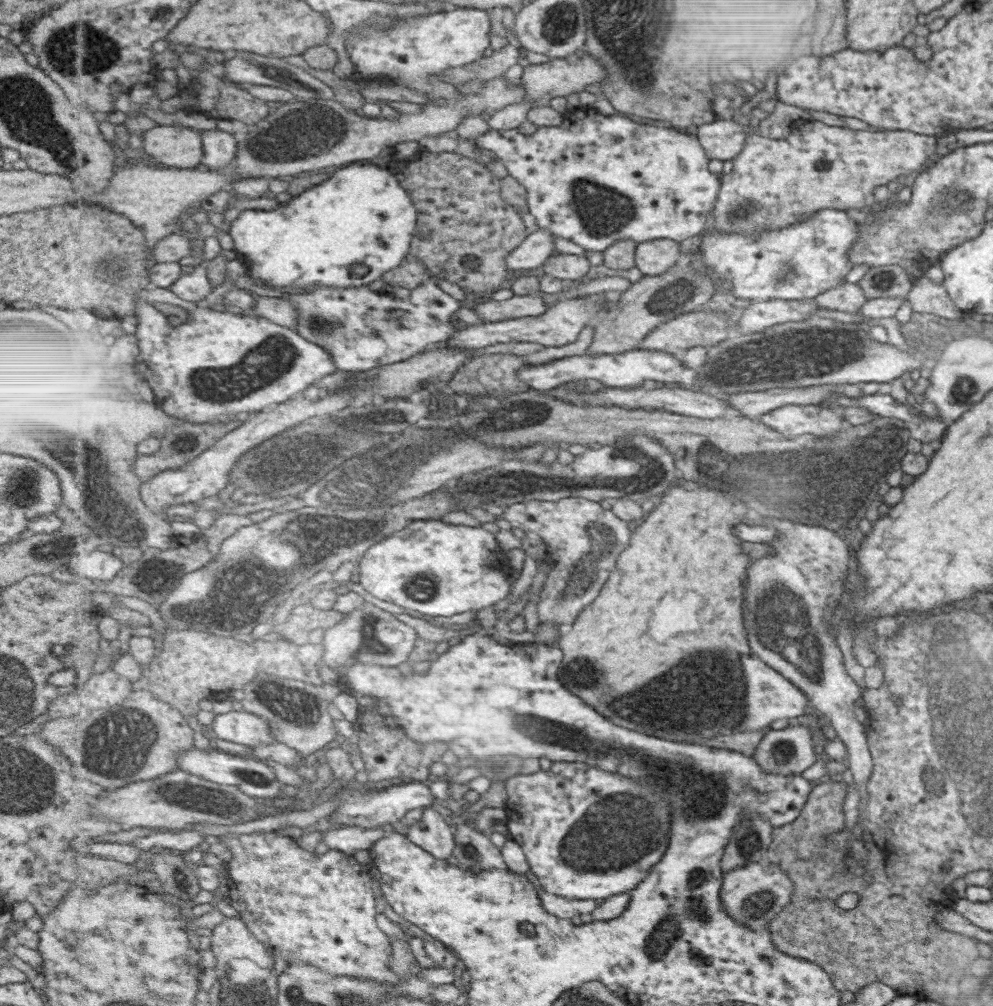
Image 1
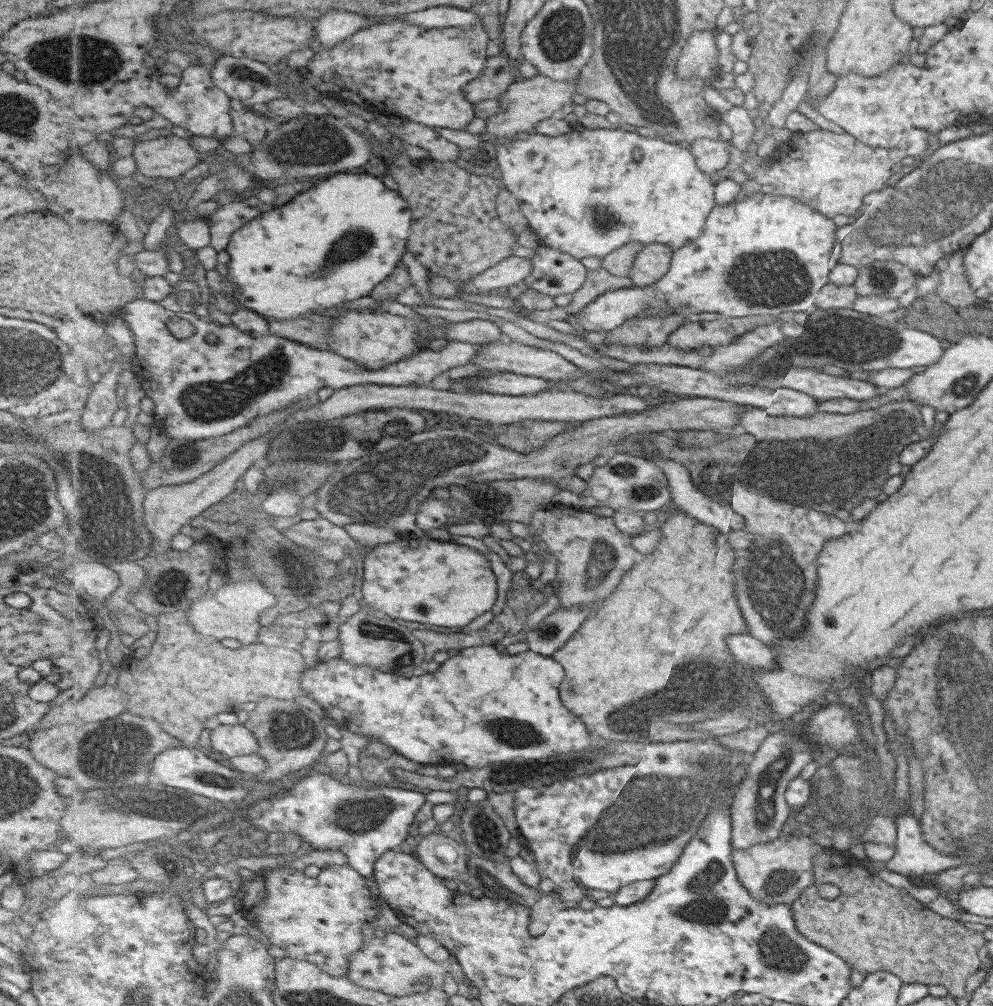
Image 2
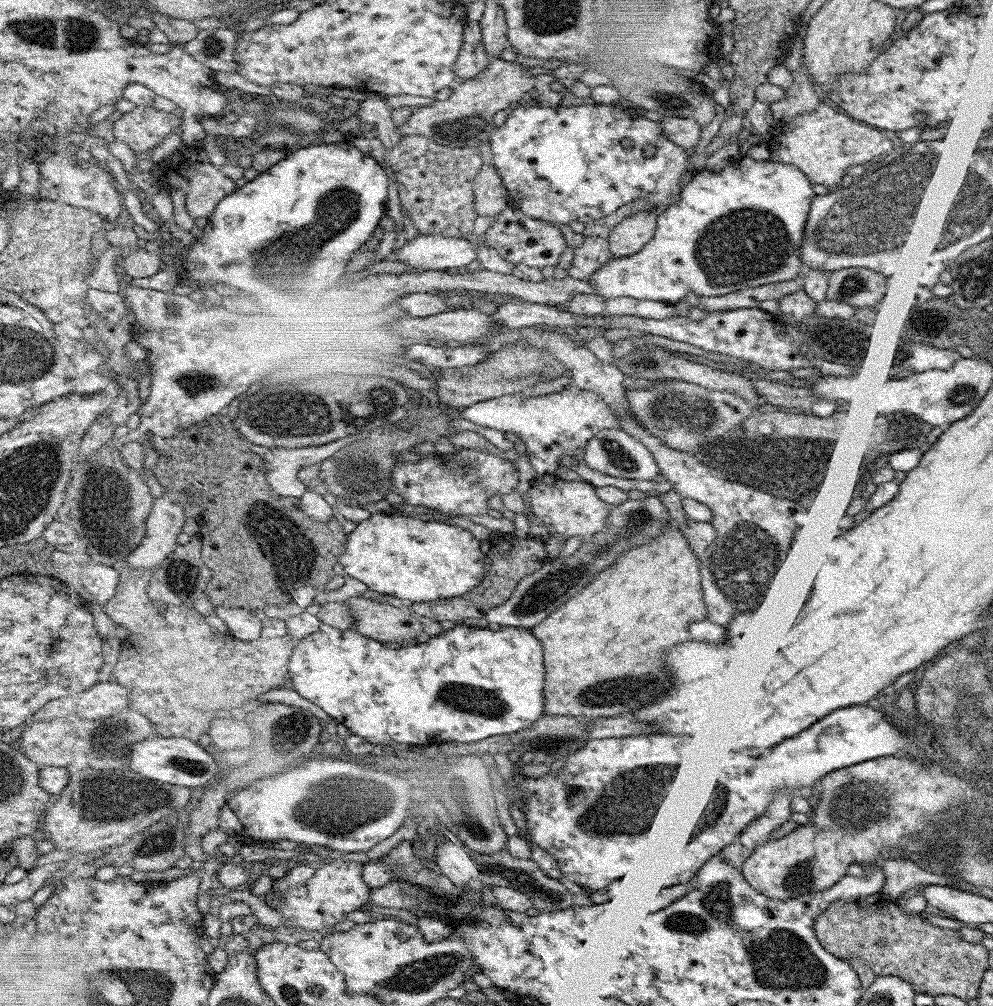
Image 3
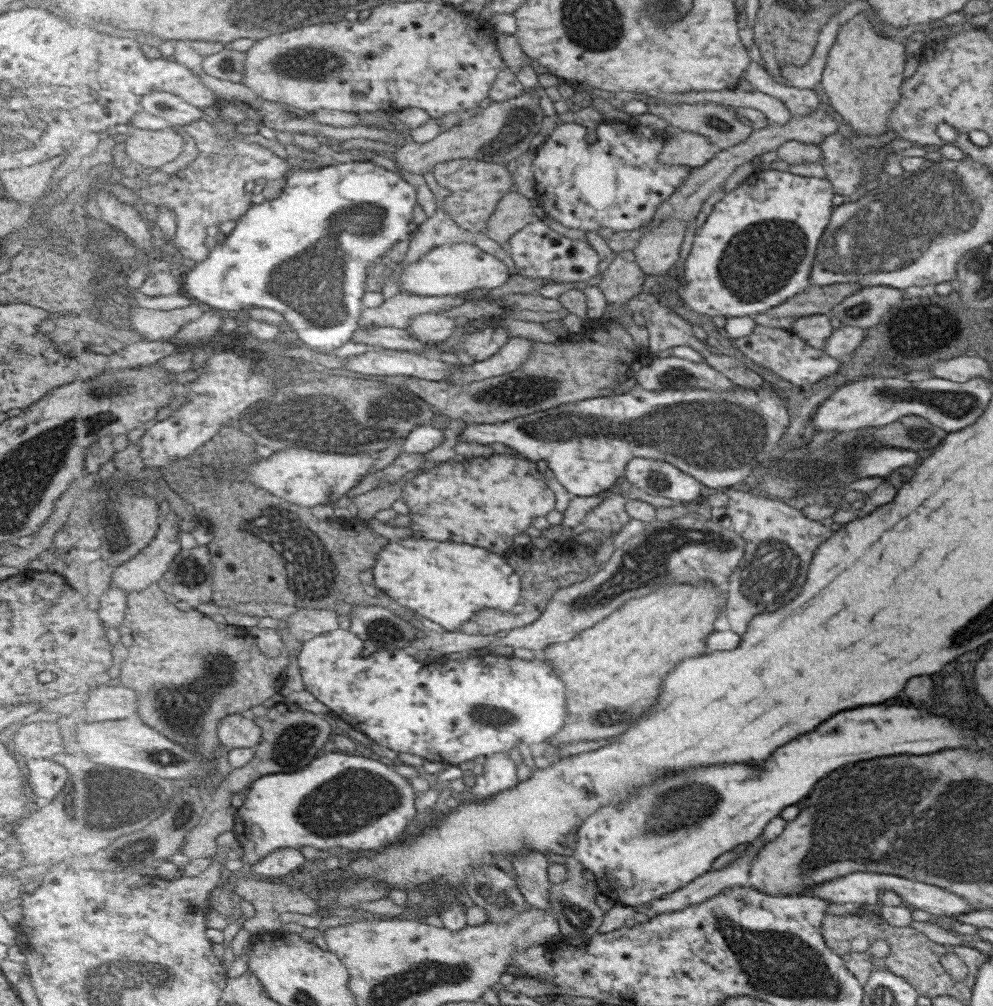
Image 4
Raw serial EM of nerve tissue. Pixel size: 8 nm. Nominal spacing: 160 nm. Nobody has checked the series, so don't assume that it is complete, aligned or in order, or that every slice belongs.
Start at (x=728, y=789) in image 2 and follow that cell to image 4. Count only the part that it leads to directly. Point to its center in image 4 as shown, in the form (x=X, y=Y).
(x=717, y=939)

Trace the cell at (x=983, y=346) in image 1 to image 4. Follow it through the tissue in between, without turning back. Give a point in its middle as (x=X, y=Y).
(x=872, y=402)

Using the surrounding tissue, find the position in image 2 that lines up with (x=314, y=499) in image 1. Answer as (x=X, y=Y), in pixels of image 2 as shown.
(x=309, y=510)

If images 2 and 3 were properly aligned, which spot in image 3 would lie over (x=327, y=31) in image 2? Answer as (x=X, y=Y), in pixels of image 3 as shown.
(x=305, y=2)

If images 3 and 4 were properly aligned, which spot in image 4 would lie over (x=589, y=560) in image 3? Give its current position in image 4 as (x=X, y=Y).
(x=615, y=577)

